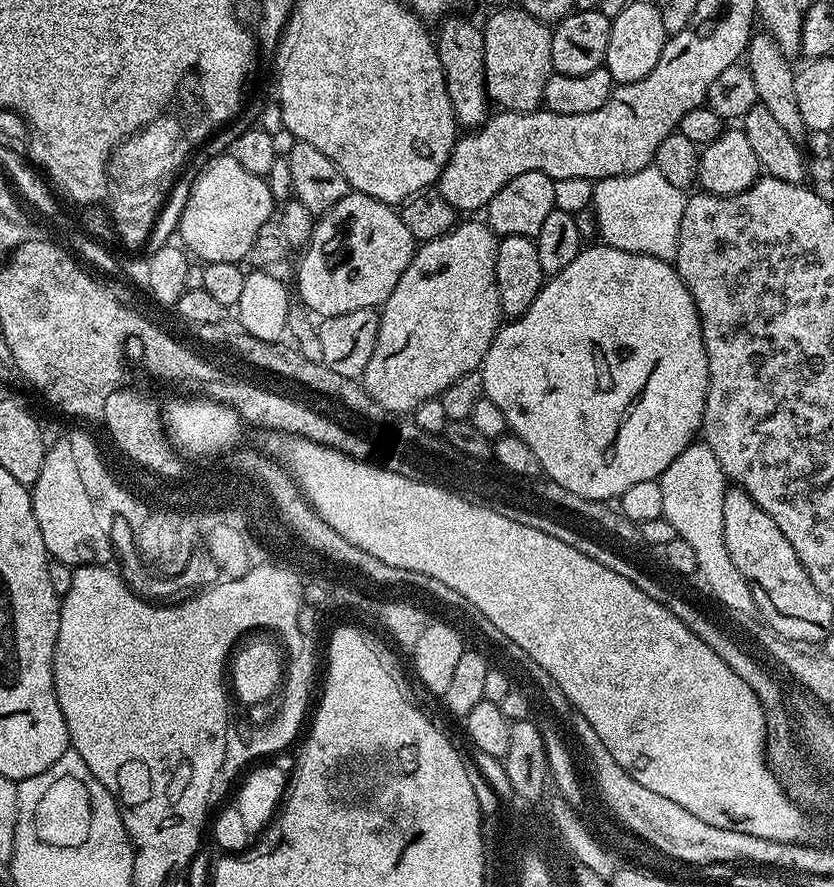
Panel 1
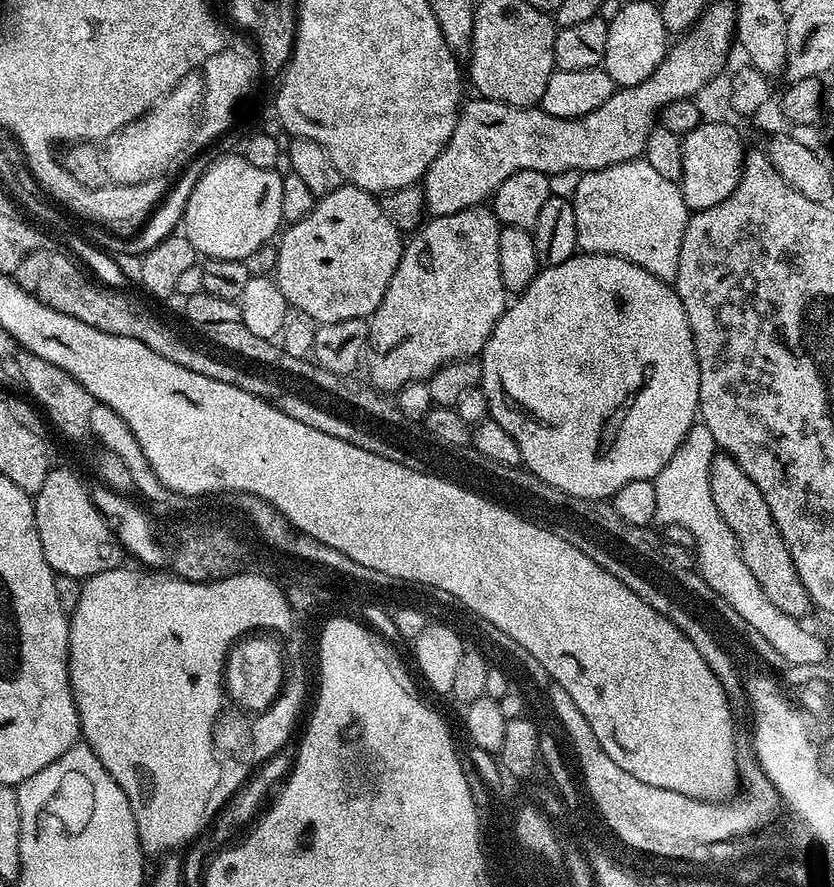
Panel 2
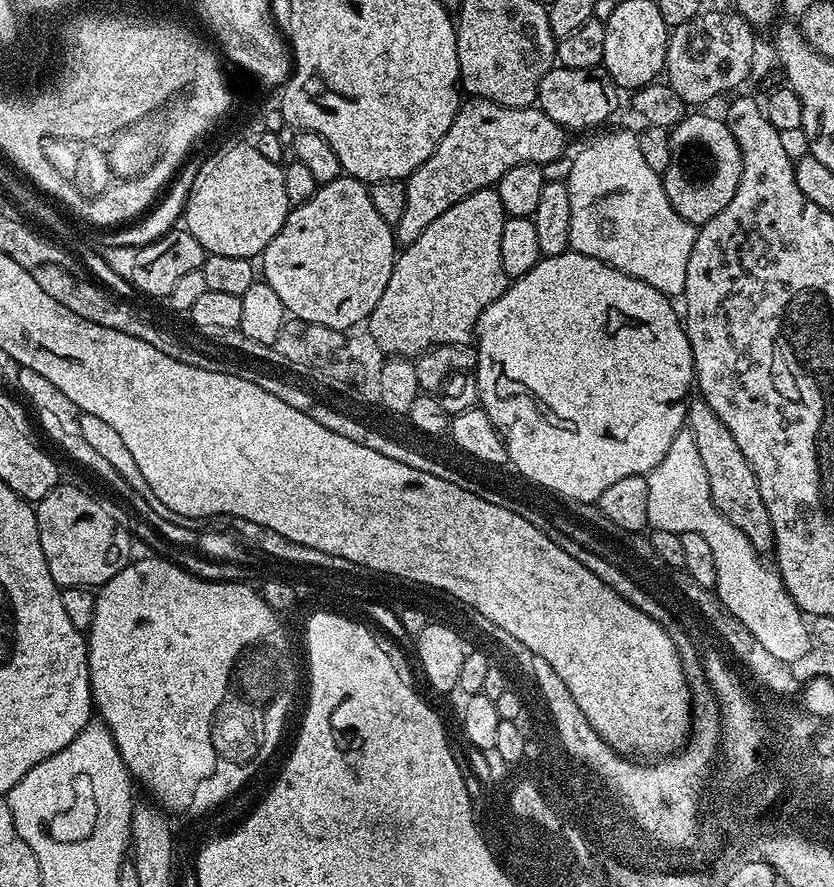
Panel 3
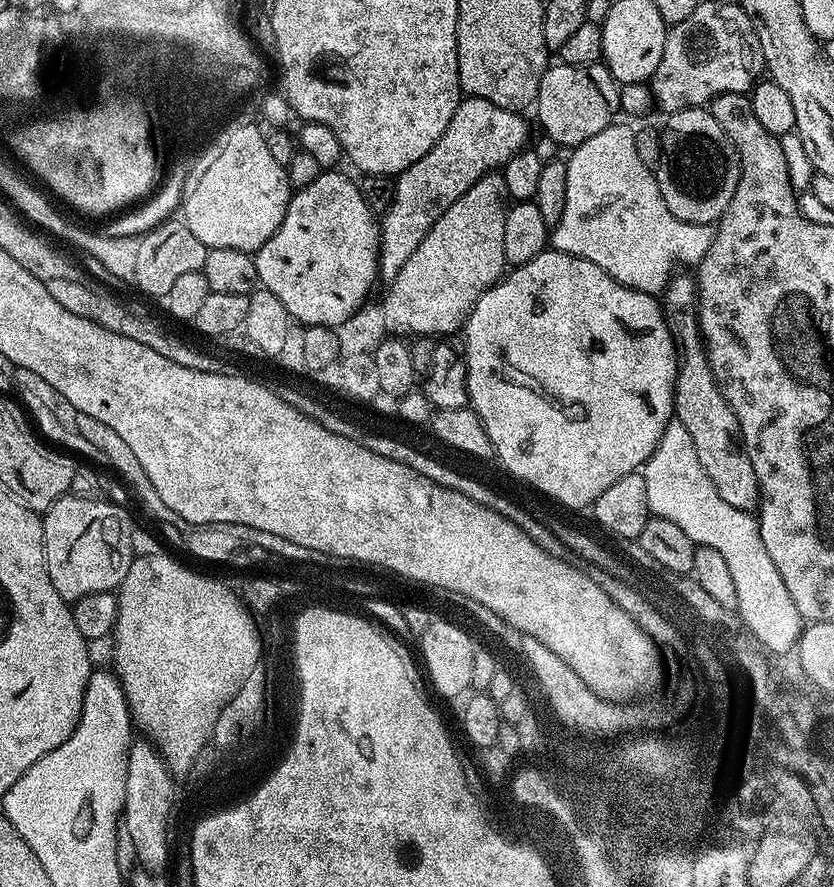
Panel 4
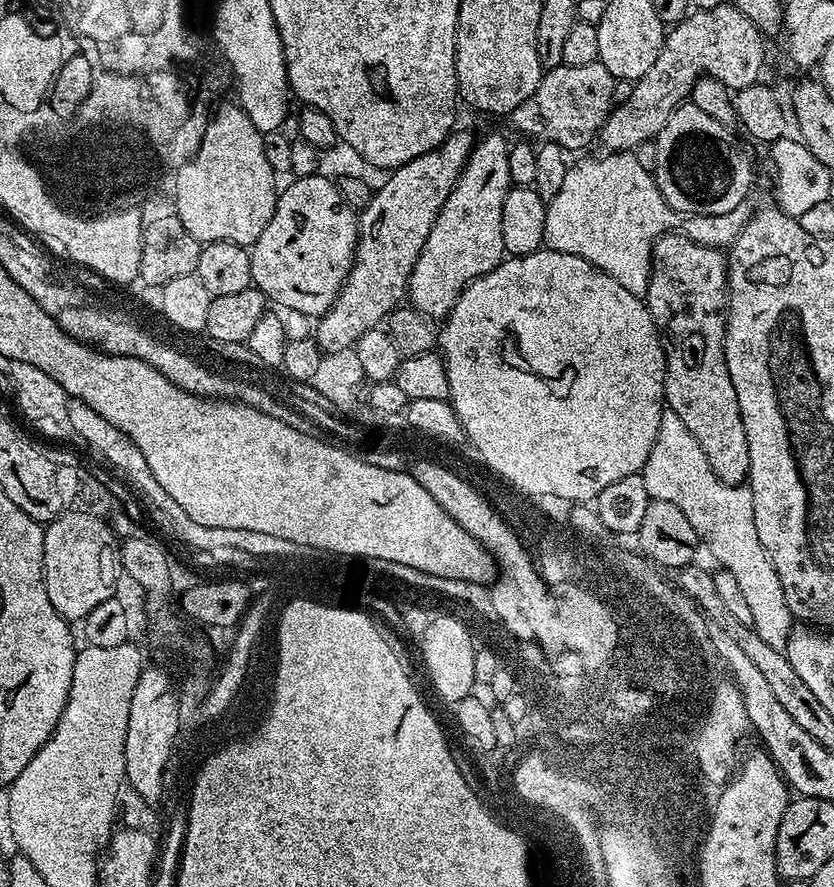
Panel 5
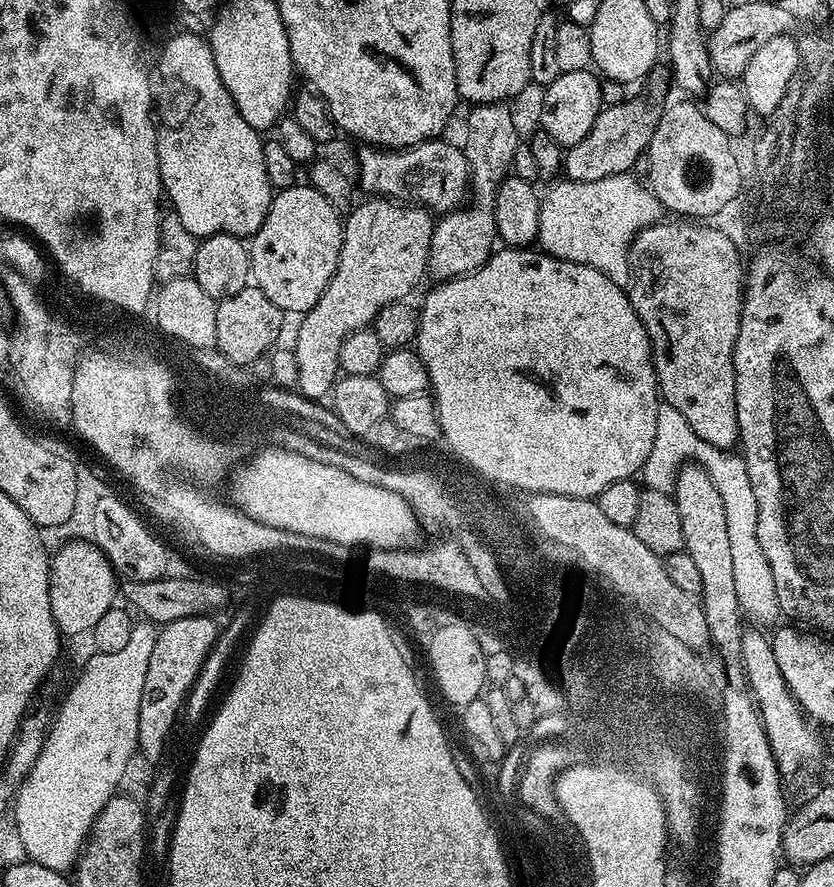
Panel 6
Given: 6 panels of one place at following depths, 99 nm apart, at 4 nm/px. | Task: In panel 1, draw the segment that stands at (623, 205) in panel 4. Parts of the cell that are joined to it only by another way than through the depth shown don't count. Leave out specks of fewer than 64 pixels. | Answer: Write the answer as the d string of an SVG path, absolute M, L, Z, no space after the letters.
M653 166L638 170L634 174L622 174L595 181L590 212L595 219L595 231L600 234L599 239L608 247L672 262L678 254L678 230L682 226L685 199L685 189L672 185L662 175L662 170Z

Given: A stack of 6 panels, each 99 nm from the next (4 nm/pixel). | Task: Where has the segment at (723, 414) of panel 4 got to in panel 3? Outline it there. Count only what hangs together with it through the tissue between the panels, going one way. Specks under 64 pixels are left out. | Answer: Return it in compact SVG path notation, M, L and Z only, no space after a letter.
M696 398L689 403L686 427L694 433L694 442L698 442L698 455L702 458L702 466L706 466L706 478L710 482L710 498L716 509L730 522L730 526L738 526L746 538L750 538L757 552L768 554L774 548L774 526L770 526L770 514L766 514L766 502L762 502L762 490L758 490L758 478L754 478L754 470L750 470L750 462L746 462L746 454L738 450L738 442L734 442L734 434L726 430L722 418L710 410L703 398Z

